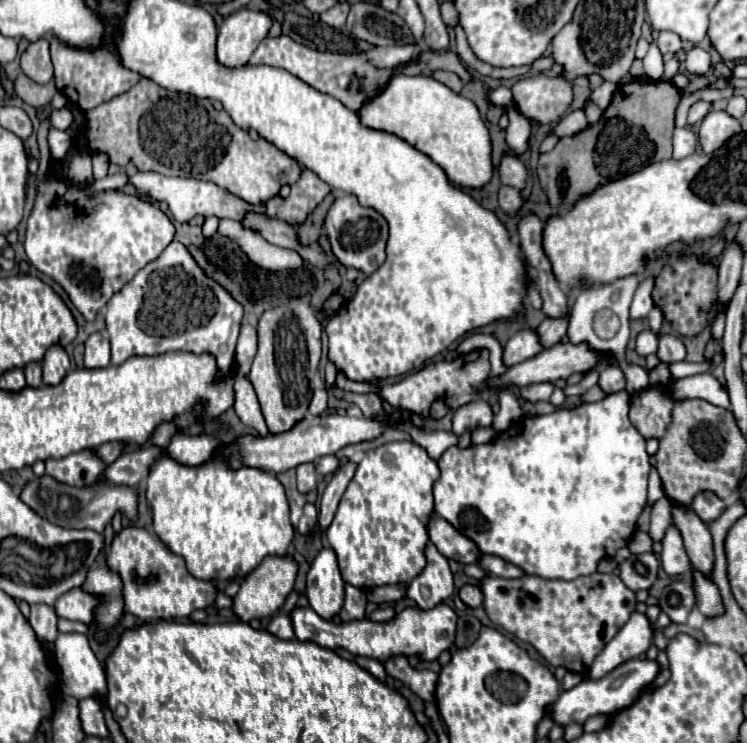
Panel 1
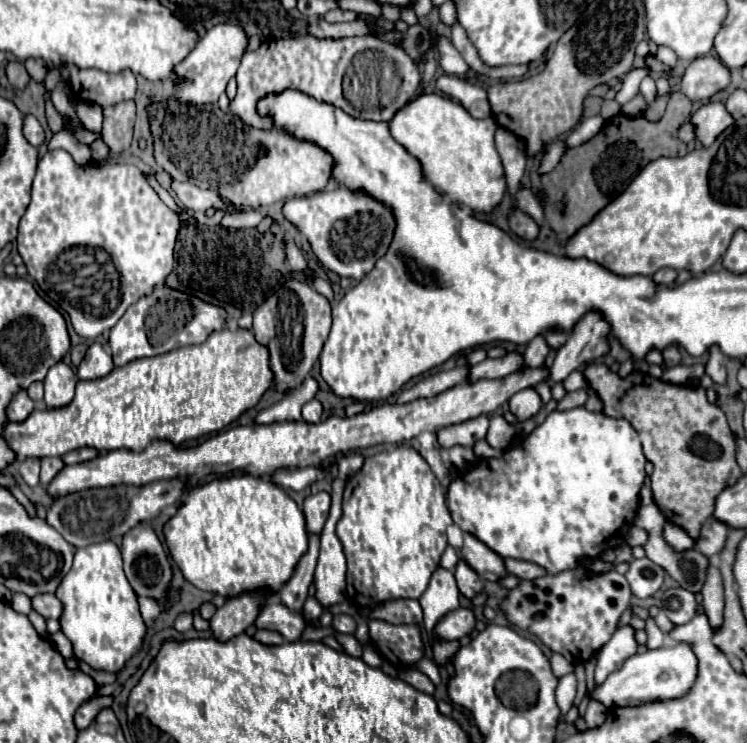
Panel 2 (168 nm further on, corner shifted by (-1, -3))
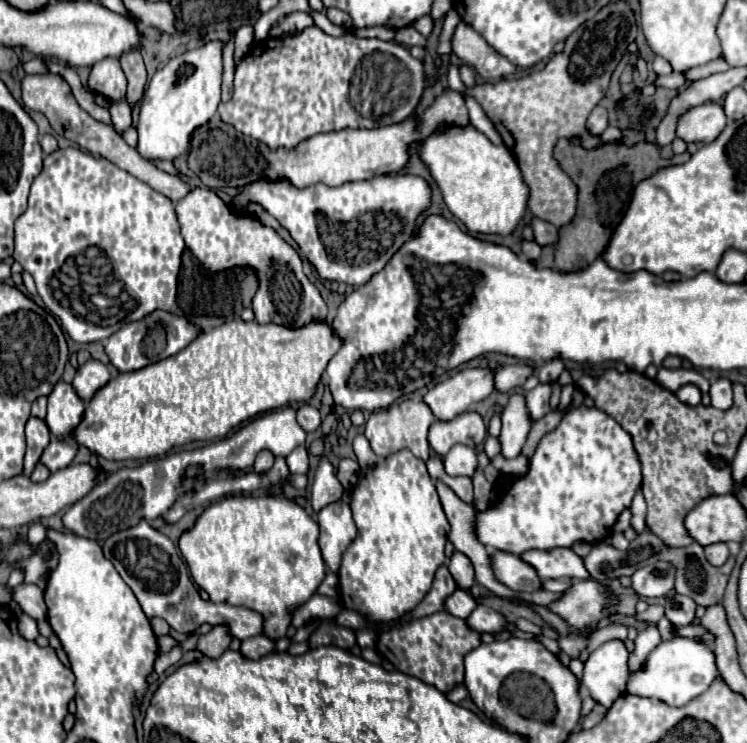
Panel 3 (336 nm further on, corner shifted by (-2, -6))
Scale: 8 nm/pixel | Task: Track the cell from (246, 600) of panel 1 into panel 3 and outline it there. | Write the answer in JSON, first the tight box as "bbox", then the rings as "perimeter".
{"bbox":[196,624,232,658],"perimeter":[[[218,624],[208,634],[198,638],[198,646],[196,648],[202,650],[204,656],[218,658],[224,650],[228,650],[230,640],[232,640],[232,634],[228,632],[228,628],[224,628],[224,624]]]}

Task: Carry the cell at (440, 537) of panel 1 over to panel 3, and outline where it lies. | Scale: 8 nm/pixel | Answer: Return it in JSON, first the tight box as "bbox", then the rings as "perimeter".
{"bbox":[490,552,540,592],"perimeter":[[[492,552],[490,564],[494,570],[494,576],[500,584],[512,588],[514,592],[534,592],[540,588],[540,578],[534,572],[530,564],[524,564],[520,556],[508,554],[508,552]]]}

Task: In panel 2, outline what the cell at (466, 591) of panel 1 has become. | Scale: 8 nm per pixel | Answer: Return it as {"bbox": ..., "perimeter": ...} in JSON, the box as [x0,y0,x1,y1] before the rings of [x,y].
{"bbox":[455,559,483,599],"perimeter":[[[463,559],[457,563],[455,581],[457,581],[459,591],[461,591],[465,597],[469,597],[469,599],[473,599],[477,593],[483,591],[483,581],[481,581],[481,577],[479,577]]]}

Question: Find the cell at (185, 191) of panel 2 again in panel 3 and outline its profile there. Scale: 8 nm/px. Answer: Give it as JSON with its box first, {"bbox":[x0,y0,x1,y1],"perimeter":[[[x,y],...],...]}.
{"bbox":[22,74,192,202],"perimeter":[[[46,74],[46,76],[26,76],[22,80],[22,100],[26,104],[26,108],[30,110],[38,110],[44,112],[46,118],[50,120],[50,126],[56,134],[68,138],[70,142],[74,142],[80,150],[88,150],[94,156],[102,156],[110,162],[114,162],[116,166],[120,166],[122,170],[134,174],[136,178],[140,178],[142,182],[146,182],[148,186],[152,186],[156,192],[168,196],[172,202],[182,200],[188,192],[192,192],[192,186],[186,184],[184,180],[180,180],[174,174],[166,174],[162,170],[158,170],[154,164],[150,164],[148,160],[144,160],[136,148],[130,148],[124,138],[120,134],[116,134],[116,130],[104,122],[94,120],[86,110],[82,110],[76,102],[76,98],[70,92],[70,86],[58,76],[58,74]]]}

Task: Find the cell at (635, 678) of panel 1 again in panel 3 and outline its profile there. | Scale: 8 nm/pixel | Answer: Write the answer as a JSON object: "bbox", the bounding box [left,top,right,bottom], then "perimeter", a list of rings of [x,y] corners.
{"bbox":[626,638,718,706],"perimeter":[[[674,638],[668,642],[662,642],[642,664],[640,670],[630,674],[630,680],[626,684],[626,694],[644,696],[644,698],[656,698],[670,706],[684,706],[692,698],[700,696],[708,690],[712,680],[718,676],[714,652],[692,638]]]}

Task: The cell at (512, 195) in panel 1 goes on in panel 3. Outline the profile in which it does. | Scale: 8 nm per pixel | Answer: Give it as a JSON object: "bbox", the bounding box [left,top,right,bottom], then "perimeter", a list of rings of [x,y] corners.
{"bbox":[522,240,540,262],"perimeter":[[[522,240],[522,252],[532,262],[538,262],[538,258],[540,258],[540,246],[536,240]]]}

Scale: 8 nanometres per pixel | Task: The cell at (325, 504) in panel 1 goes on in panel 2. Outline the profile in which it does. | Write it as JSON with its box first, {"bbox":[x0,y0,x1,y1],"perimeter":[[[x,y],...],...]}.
{"bbox":[279,535,319,613],"perimeter":[[[311,535],[309,549],[301,557],[301,561],[295,569],[295,575],[279,591],[281,603],[295,613],[301,611],[301,607],[307,599],[307,591],[313,581],[313,573],[315,573],[315,565],[317,565],[317,555],[319,555],[319,535]]]}

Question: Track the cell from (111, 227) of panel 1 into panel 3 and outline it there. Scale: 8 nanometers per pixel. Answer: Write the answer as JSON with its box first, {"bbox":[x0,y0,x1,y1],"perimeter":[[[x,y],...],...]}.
{"bbox":[14,148,184,344],"perimeter":[[[78,148],[48,154],[42,172],[32,182],[28,208],[16,220],[14,230],[14,260],[32,274],[42,302],[50,314],[62,320],[64,330],[74,342],[92,344],[106,340],[124,324],[140,320],[156,308],[172,310],[176,302],[184,238],[180,236],[174,204],[112,162],[98,160]]]}

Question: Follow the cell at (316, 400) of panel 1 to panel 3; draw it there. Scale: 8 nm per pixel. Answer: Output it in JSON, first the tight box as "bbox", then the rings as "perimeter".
{"bbox":[298,404,322,432],"perimeter":[[[302,404],[302,406],[298,408],[298,424],[300,424],[306,432],[312,432],[312,430],[320,428],[322,418],[320,418],[318,408],[308,406],[308,404]]]}

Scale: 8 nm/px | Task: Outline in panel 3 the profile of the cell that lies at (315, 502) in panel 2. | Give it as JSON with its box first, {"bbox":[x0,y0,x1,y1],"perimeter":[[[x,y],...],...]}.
{"bbox":[310,460,344,514],"perimeter":[[[322,460],[314,476],[314,488],[312,488],[312,498],[310,498],[314,514],[320,512],[320,508],[326,508],[330,502],[342,500],[342,496],[344,496],[344,488],[338,482],[332,464],[328,460]]]}

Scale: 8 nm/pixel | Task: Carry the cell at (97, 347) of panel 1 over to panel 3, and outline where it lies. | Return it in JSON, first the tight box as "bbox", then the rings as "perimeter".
{"bbox":[72,360,110,402],"perimeter":[[[88,360],[86,364],[82,364],[72,380],[74,390],[78,392],[78,396],[88,402],[92,398],[92,394],[102,388],[106,382],[110,380],[110,372],[106,368],[106,364],[102,364],[100,360]]]}

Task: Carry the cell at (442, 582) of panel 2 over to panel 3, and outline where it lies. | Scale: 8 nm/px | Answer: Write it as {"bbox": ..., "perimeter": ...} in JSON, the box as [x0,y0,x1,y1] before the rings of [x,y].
{"bbox":[444,590,476,618],"perimeter":[[[456,590],[452,592],[452,596],[448,596],[448,600],[444,600],[444,610],[456,618],[468,618],[474,608],[476,600],[464,590]]]}

